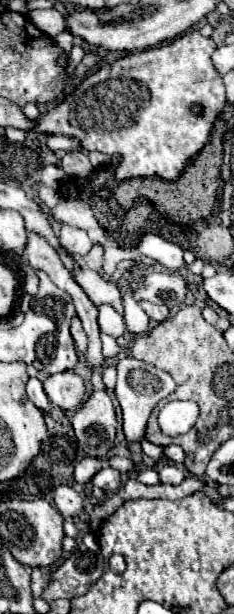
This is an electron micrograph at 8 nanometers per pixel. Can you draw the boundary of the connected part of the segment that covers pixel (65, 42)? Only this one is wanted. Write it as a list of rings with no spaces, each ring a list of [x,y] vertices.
[[[64,30],[62,34],[58,34],[56,38],[54,38],[54,42],[66,52],[66,56],[70,54],[70,48],[72,48],[72,44],[74,44],[74,36],[72,36],[72,32],[70,30]]]

